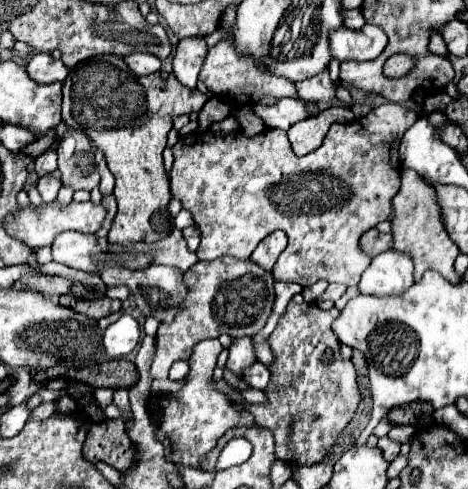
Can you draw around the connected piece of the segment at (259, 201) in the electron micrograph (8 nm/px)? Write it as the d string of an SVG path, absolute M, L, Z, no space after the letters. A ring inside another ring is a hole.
M386 103L380 109L372 109L364 119L332 123L324 143L304 157L294 155L286 132L276 128L254 137L246 137L242 133L212 137L206 131L202 135L178 139L172 147L174 165L170 171L170 185L172 197L182 201L184 209L192 213L192 219L200 229L200 247L196 251L198 259L210 261L224 255L249 259L264 237L280 229L288 237L288 247L274 265L276 281L290 281L302 287L310 287L320 279L326 279L328 283L358 285L362 271L370 265L370 257L356 247L358 239L376 223L386 221L392 213L392 197L401 186L400 142L404 131L416 119L418 115L412 109Z

